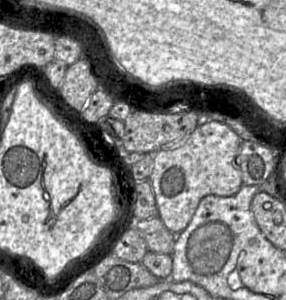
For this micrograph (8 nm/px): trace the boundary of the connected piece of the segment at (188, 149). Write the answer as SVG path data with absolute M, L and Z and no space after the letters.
M210 121L198 125L176 149L154 154L149 182L155 196L158 217L174 234L182 232L192 219L200 200L207 195L232 196L243 185L237 155L243 140L227 125Z

